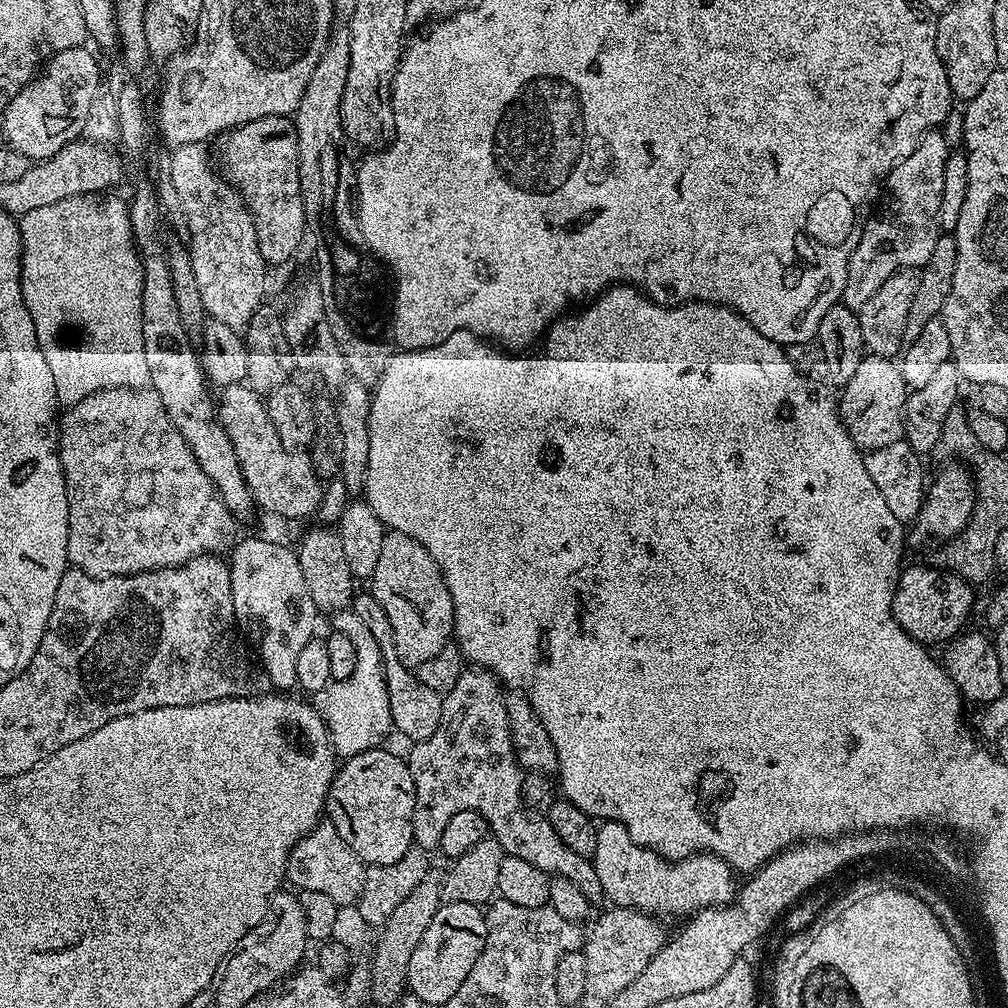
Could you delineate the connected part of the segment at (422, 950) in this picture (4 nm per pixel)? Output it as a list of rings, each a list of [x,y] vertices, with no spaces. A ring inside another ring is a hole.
[[[453,900],[441,903],[433,921],[426,927],[421,941],[410,955],[407,991],[416,995],[424,1006],[443,1006],[450,998],[454,998],[454,990],[466,982],[470,966],[478,962],[478,954],[482,954],[486,946],[487,933],[488,922],[481,905]]]

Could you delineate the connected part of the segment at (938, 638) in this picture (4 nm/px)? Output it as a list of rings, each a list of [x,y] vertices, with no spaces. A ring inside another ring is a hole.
[[[912,564],[908,568],[907,565],[896,582],[896,593],[892,599],[892,613],[902,630],[906,630],[912,640],[925,646],[940,643],[943,645],[959,636],[972,612],[973,585],[956,572],[947,571],[940,566],[935,567]]]

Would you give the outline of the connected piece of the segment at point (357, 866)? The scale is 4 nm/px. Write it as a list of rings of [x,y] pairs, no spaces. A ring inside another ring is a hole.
[[[321,822],[292,847],[292,853],[288,856],[286,880],[300,892],[318,890],[318,894],[326,894],[326,898],[330,898],[330,902],[337,906],[352,906],[362,894],[365,867],[364,861],[356,857],[354,850],[342,842],[338,830],[334,830],[330,823]]]

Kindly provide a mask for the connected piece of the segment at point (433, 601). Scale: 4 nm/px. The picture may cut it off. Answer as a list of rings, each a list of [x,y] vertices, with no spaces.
[[[385,531],[371,584],[371,595],[386,610],[396,653],[405,666],[413,670],[420,668],[422,662],[434,658],[453,639],[450,590],[422,542],[401,532]]]

